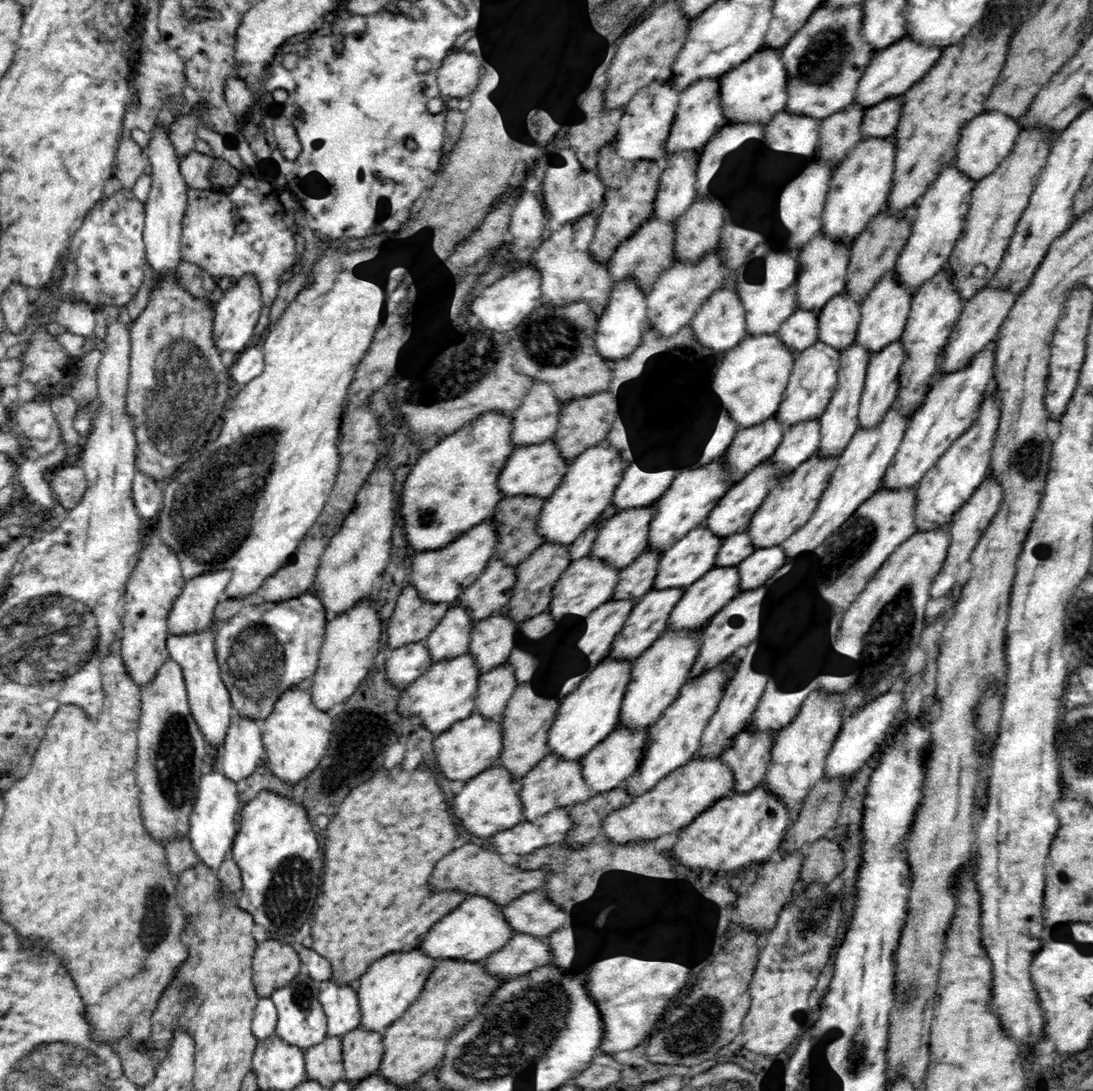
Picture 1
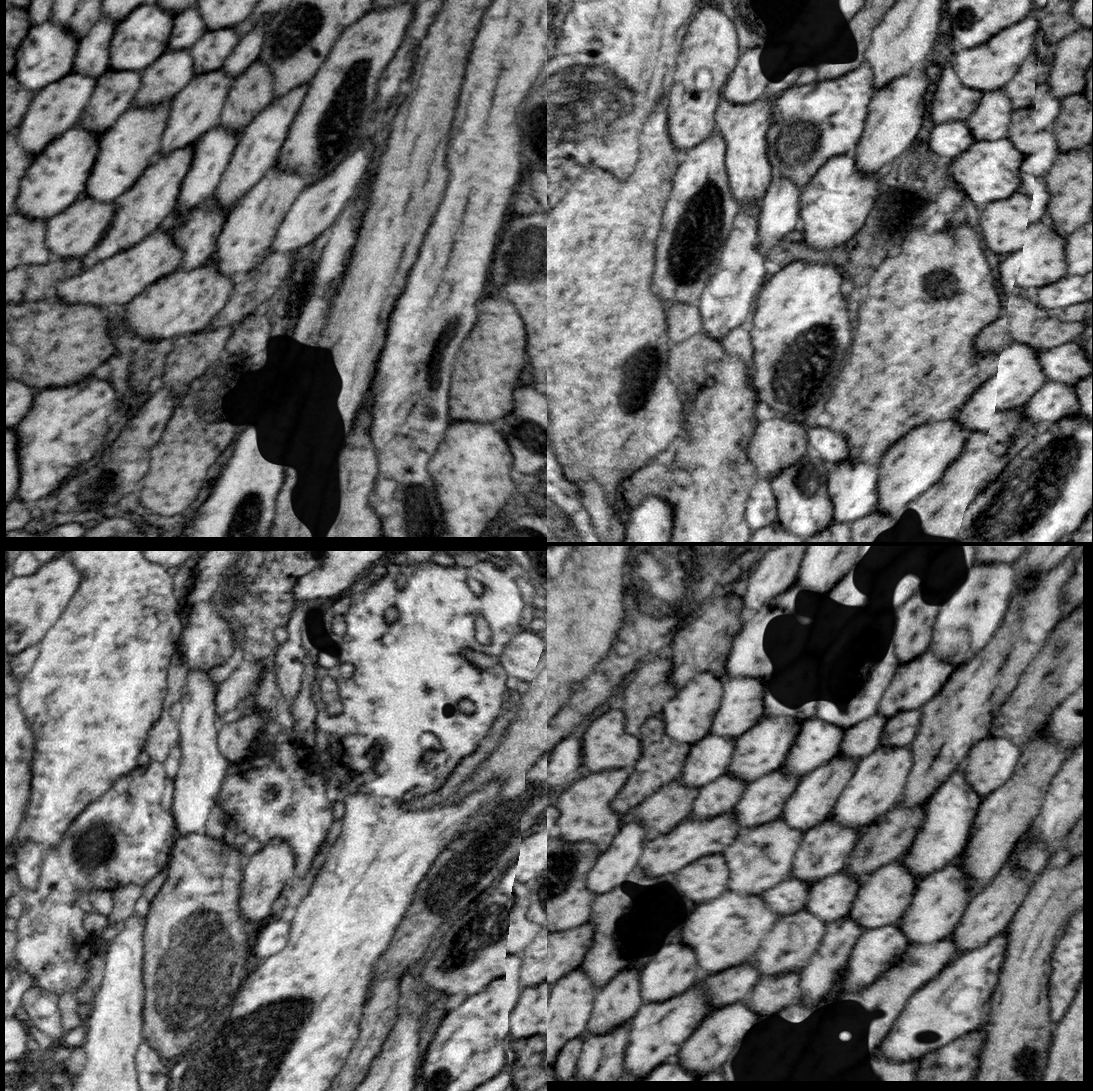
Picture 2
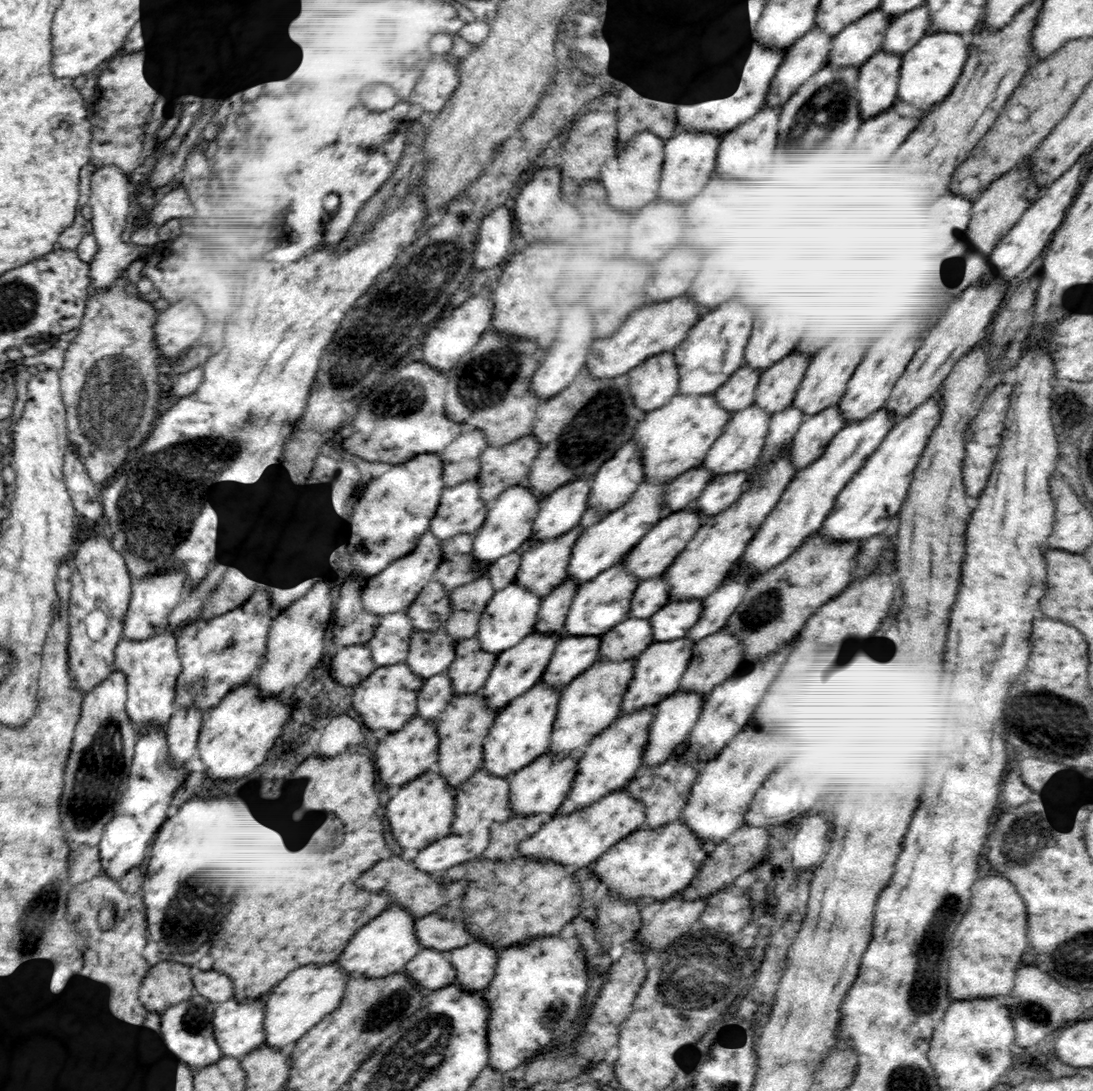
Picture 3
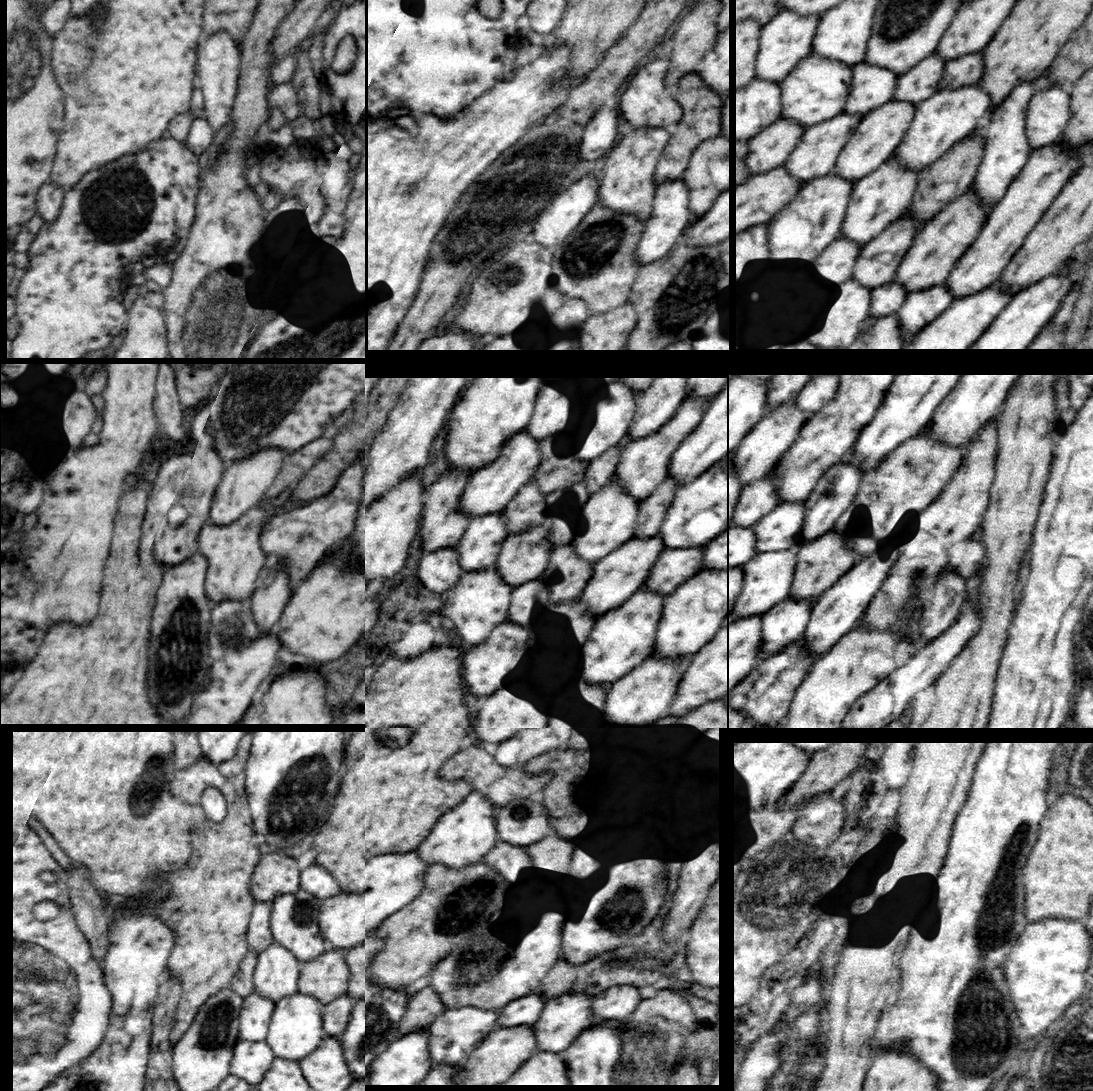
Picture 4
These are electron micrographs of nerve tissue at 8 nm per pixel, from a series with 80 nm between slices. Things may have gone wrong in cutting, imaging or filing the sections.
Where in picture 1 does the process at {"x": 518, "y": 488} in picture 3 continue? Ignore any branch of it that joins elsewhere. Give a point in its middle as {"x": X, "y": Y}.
{"x": 576, "y": 505}

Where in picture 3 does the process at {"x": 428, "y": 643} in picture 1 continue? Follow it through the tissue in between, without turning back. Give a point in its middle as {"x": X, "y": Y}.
{"x": 390, "y": 644}

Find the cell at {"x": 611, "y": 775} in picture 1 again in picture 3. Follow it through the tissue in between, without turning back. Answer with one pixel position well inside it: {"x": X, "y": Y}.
{"x": 541, "y": 787}

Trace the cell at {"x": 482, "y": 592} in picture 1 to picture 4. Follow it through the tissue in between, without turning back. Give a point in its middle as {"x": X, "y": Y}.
{"x": 527, "y": 510}

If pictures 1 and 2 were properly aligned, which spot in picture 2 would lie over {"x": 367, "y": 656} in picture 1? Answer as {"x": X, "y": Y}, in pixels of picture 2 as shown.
{"x": 905, "y": 137}

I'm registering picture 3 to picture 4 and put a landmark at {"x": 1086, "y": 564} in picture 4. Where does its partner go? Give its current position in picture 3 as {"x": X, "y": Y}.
{"x": 1007, "y": 649}

